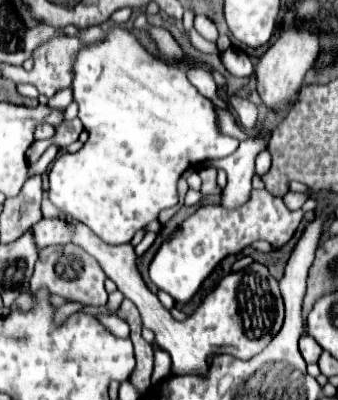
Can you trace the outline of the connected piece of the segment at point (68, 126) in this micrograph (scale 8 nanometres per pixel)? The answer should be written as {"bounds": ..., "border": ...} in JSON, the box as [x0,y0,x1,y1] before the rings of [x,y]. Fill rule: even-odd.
{"bounds":[52,119,82,147],"border":[[[72,119],[72,121],[64,121],[60,127],[56,127],[56,135],[52,137],[52,141],[58,145],[58,147],[68,147],[70,143],[78,141],[78,135],[82,133],[82,123],[80,119]]]}

